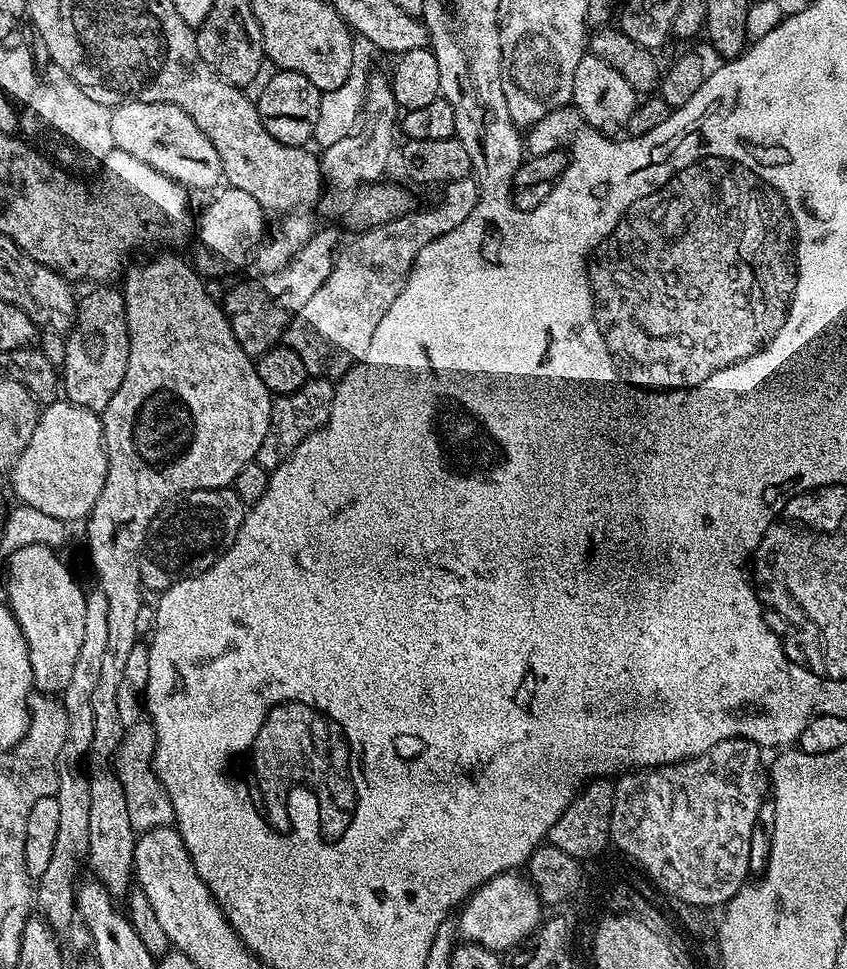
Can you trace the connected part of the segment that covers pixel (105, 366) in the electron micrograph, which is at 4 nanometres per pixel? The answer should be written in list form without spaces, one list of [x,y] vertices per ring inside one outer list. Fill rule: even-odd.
[[[96,286],[93,292],[79,297],[76,323],[67,333],[65,360],[62,365],[62,392],[71,404],[100,414],[114,398],[122,378],[126,378],[128,361],[128,323],[124,294],[119,287]]]

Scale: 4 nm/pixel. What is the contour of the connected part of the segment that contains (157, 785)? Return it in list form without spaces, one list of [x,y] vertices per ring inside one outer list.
[[[141,718],[136,724],[127,725],[124,737],[115,752],[114,769],[126,796],[130,825],[137,833],[149,832],[155,828],[167,828],[176,818],[174,806],[170,802],[170,794],[156,777],[155,758],[156,731],[151,719]]]

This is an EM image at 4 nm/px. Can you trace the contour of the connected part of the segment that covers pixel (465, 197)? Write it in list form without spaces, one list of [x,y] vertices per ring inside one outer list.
[[[475,179],[455,180],[443,185],[442,192],[444,201],[433,208],[417,207],[390,222],[361,231],[357,235],[360,237],[350,241],[348,249],[346,244],[337,255],[330,278],[326,278],[306,306],[294,314],[282,340],[302,358],[309,377],[339,378],[349,372],[366,350],[370,350],[370,338],[374,338],[374,330],[378,330],[378,322],[382,322],[394,298],[402,294],[402,286],[406,286],[422,246],[430,246],[434,238],[450,234],[454,226],[462,226],[462,222],[470,218],[478,195]]]

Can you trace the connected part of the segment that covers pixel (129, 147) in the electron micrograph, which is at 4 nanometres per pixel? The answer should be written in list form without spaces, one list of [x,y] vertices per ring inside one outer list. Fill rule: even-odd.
[[[126,102],[112,108],[110,134],[114,134],[115,151],[134,154],[189,190],[215,189],[221,183],[224,167],[214,150],[214,142],[194,126],[194,118],[178,106],[158,102]]]

